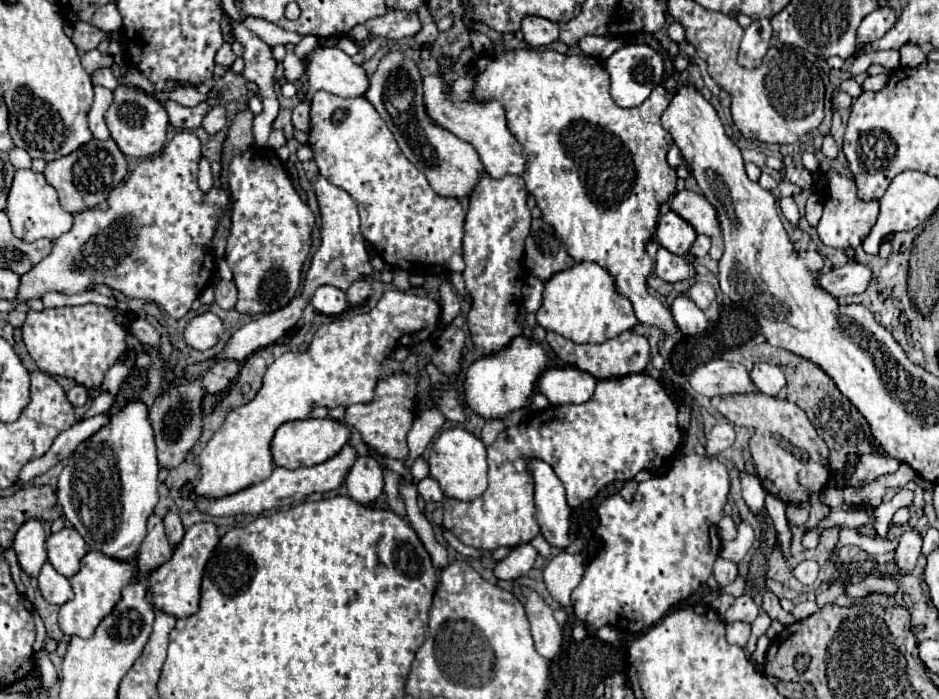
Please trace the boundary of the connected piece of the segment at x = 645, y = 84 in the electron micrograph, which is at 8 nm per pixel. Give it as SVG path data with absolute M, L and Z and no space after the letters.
M648 44L622 46L620 50L616 50L612 56L604 60L604 68L610 74L610 94L614 102L622 108L640 106L648 98L652 88L662 82L662 58Z

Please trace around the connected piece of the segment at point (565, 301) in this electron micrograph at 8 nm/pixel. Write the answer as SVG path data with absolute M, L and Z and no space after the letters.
M576 262L546 280L536 322L576 344L602 344L638 324L630 300L616 290L614 276L596 262Z

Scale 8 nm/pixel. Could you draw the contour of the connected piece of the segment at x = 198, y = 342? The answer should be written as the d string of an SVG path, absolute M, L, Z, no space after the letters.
M204 312L204 314L194 316L192 320L188 320L188 324L184 328L186 344L196 350L214 348L222 336L224 336L222 320L212 312Z

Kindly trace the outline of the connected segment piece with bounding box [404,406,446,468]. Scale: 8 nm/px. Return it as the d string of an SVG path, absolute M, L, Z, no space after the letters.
M432 406L428 410L424 410L416 420L414 420L414 426L410 428L408 432L408 448L410 448L410 456L408 460L404 462L408 468L412 466L412 462L426 452L430 440L434 438L434 434L442 428L444 424L444 414L440 412L438 406Z

